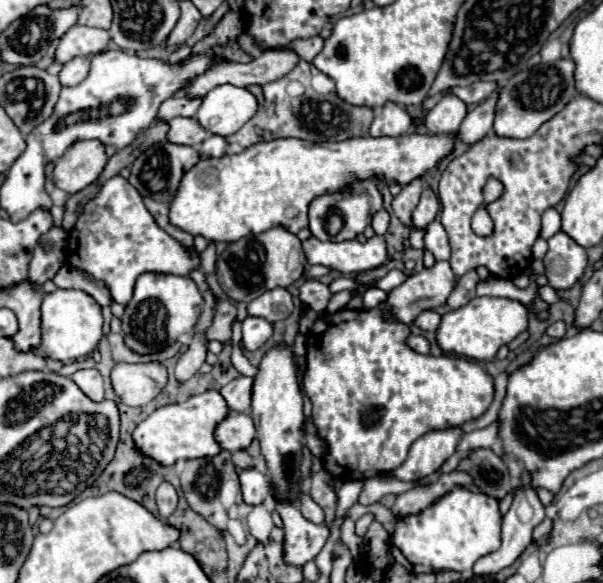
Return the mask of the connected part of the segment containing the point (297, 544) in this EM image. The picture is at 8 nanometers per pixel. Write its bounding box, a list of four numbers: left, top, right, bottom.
[274,498,330,566]

